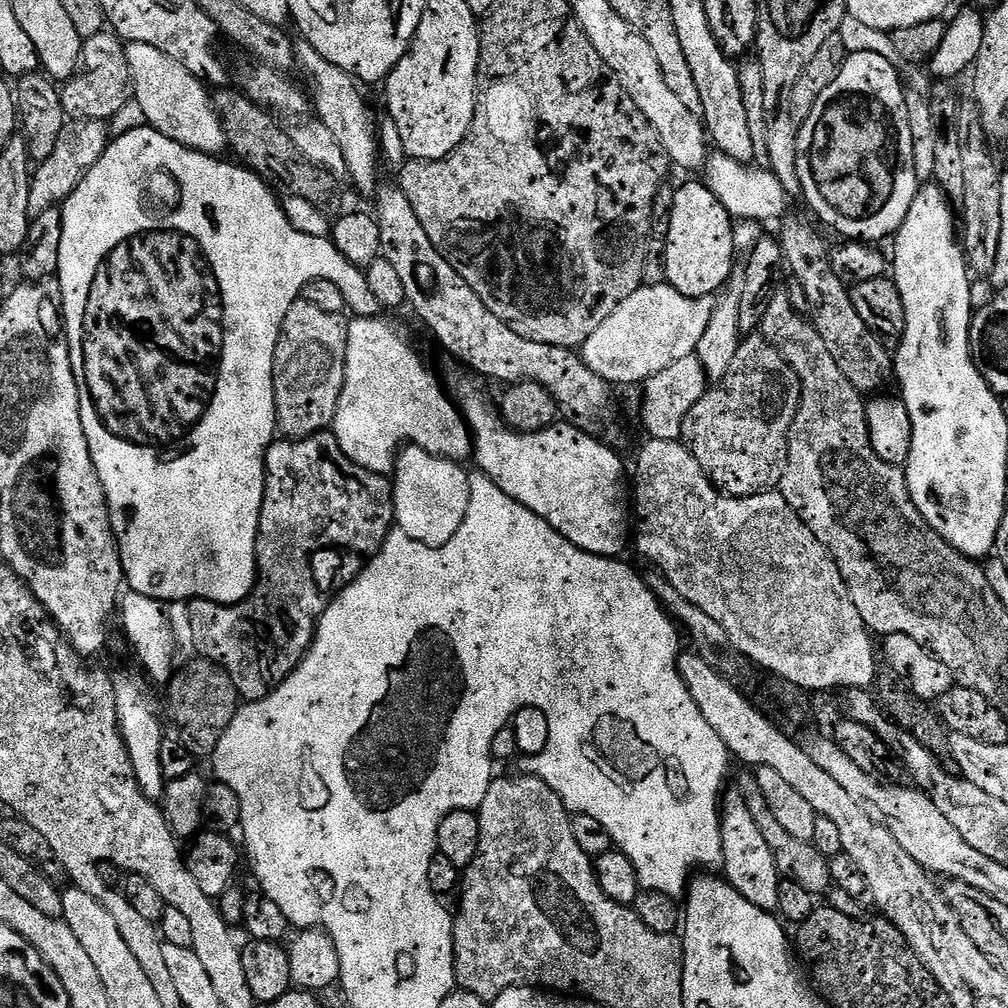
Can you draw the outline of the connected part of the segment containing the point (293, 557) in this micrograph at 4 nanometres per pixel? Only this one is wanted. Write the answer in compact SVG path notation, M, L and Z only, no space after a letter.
M331 431L315 432L301 440L273 439L264 455L264 497L260 534L256 538L256 586L240 604L187 601L195 651L230 674L241 701L266 698L300 665L300 659L316 637L316 624L328 609L330 597L358 578L365 564L380 551L395 519L391 479L378 472L368 472L346 458Z

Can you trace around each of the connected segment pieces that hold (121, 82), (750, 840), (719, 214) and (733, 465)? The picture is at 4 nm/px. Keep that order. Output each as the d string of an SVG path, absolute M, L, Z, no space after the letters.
M111 30L94 34L94 38L84 41L84 49L80 55L80 68L76 71L76 75L63 85L60 93L61 102L64 103L64 109L69 117L108 122L111 121L111 116L118 115L127 104L130 104L134 93L132 90L132 71L130 70L130 62L126 60L125 47L125 41Z
M729 787L723 793L720 829L724 851L722 872L725 872L723 875L728 883L734 886L734 890L738 890L738 894L742 894L742 898L746 898L746 902L754 902L754 906L758 906L763 912L775 913L778 909L778 886L782 877L774 862L774 854L770 854L770 846L766 846L766 838L762 838L758 831L750 814L750 806L746 806L739 787Z
M707 183L684 184L675 189L673 212L669 218L668 242L665 246L667 283L693 300L719 293L732 278L736 256L733 217L718 202Z
M748 334L741 339L730 370L686 414L680 440L725 496L767 492L779 485L786 470L788 439L799 405L798 374L763 335Z

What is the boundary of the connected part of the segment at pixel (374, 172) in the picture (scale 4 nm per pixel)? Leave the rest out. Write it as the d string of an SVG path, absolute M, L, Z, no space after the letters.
M300 38L296 40L296 62L306 75L312 79L314 112L324 125L334 134L338 146L342 146L342 154L346 157L346 170L352 184L362 195L371 197L381 183L380 164L381 149L378 143L378 128L373 122L368 104L364 101L361 85L346 70L338 70L334 62L326 62L310 42Z

